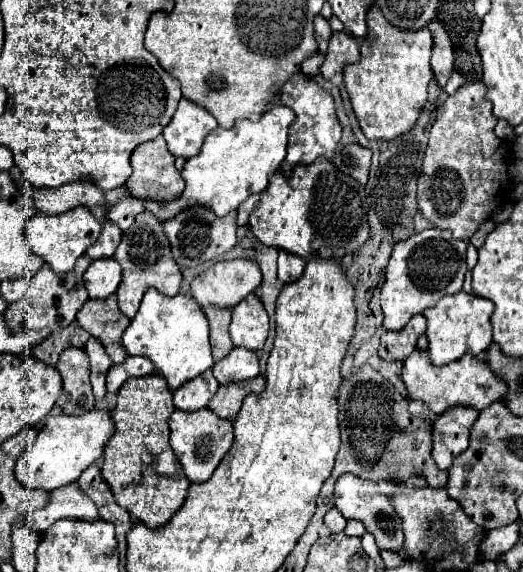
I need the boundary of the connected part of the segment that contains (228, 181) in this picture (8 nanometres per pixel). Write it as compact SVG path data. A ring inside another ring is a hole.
M276 104L256 122L236 120L232 128L216 128L208 134L202 152L186 160L182 168L186 188L180 198L172 202L142 200L144 208L152 212L160 222L170 220L180 210L186 210L190 206L206 206L216 216L224 216L230 210L236 210L248 196L264 192L268 178L280 170L280 164L286 156L286 136L290 122L294 122L294 112L282 104Z

